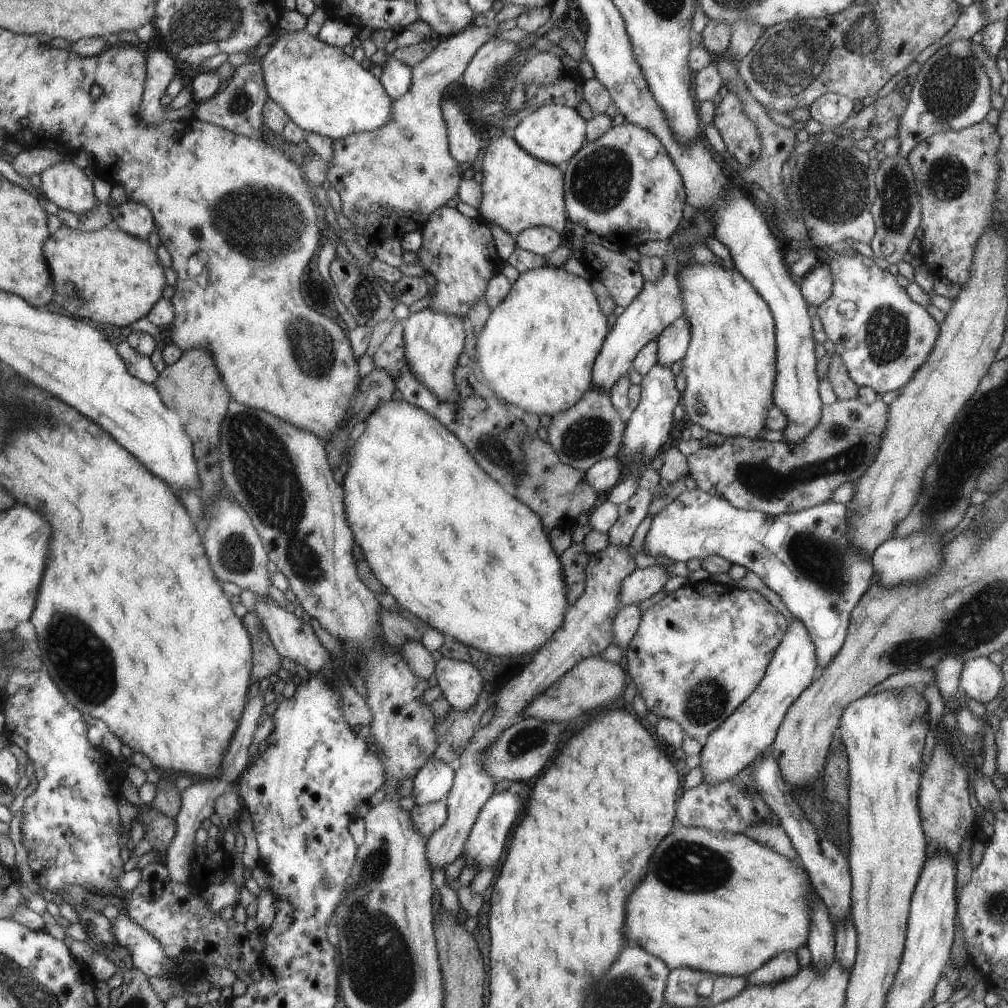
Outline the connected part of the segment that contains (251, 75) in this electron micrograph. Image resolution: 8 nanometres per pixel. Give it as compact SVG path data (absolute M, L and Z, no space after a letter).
M260 60L236 67L232 78L223 84L214 96L200 103L194 116L200 121L221 126L234 134L247 136L252 140L263 139L266 127L262 120L262 110L269 96L263 77L263 66Z

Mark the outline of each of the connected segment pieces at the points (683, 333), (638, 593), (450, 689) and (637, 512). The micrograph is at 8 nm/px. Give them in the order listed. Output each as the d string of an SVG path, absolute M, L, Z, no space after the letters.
M682 315L662 331L658 336L658 364L670 368L672 364L682 360L689 348L690 322Z
M658 563L655 566L636 568L632 574L626 576L622 584L621 608L626 608L631 604L640 604L646 598L654 596L663 590L670 577L670 572L664 566L659 566Z
M442 657L435 663L438 686L451 708L468 712L476 706L485 682L481 671L470 662Z
M653 488L636 490L634 495L624 503L618 505L618 520L614 526L608 530L610 543L614 546L630 546L632 536L638 525L646 516L648 516L648 508L652 502Z

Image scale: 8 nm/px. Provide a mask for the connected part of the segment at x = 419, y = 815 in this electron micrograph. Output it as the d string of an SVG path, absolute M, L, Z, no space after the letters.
M447 800L413 806L410 810L412 816L412 826L422 834L422 836L432 836L440 827L444 826L449 816Z

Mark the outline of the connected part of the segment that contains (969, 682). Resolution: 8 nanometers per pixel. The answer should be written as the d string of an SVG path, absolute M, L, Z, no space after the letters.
M988 657L964 661L960 675L959 691L986 706L1005 686L1003 672Z

